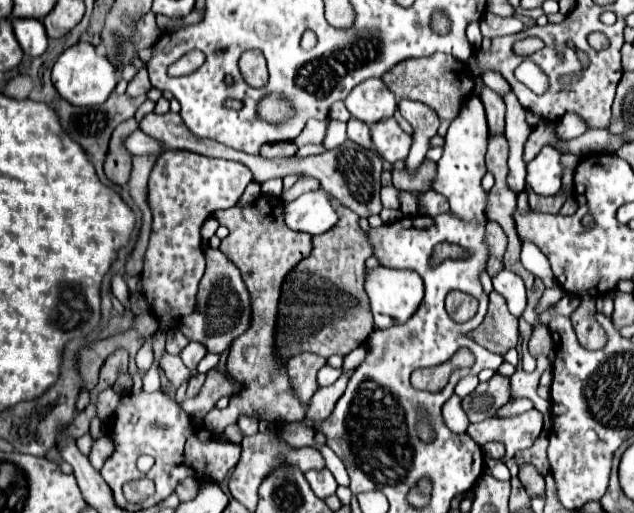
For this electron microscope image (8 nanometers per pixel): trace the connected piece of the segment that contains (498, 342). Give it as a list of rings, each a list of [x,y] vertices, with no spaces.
[[[490,293],[488,313],[482,325],[470,333],[470,339],[502,357],[518,345],[518,319],[508,311],[500,293]]]

